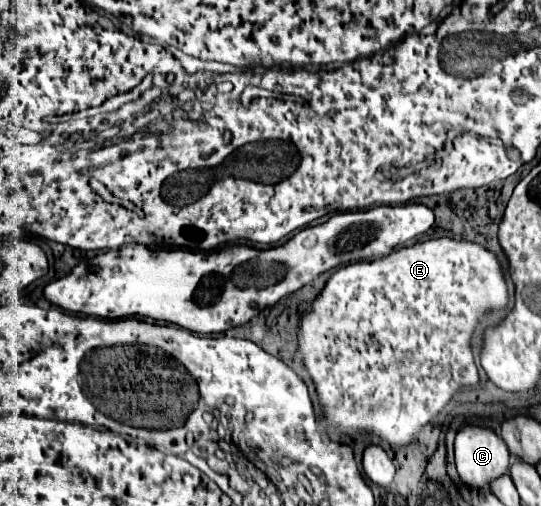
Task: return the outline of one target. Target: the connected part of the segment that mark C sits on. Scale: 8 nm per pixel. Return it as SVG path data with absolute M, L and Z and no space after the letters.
M465 424L459 428L457 436L455 436L455 464L457 464L457 472L461 476L461 480L467 486L489 486L491 480L499 478L501 474L509 472L509 450L503 442L503 438L487 426L475 426L475 424Z

